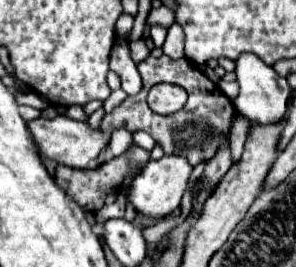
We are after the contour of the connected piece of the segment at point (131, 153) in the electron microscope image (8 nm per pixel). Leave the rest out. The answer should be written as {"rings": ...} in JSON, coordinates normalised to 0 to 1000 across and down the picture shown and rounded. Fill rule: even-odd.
{"rings":[[[453,539],[453,547],[439,547],[412,584],[392,584],[392,592],[378,592],[378,599],[338,614],[338,622],[318,629],[318,637],[304,637],[304,629],[264,637],[264,629],[236,629],[236,622],[209,622],[209,614],[203,614],[203,622],[189,629],[182,667],[189,667],[189,689],[196,689],[223,727],[236,727],[284,787],[297,787],[297,794],[331,794],[331,787],[351,772],[358,734],[385,727],[385,719],[412,697],[412,682],[419,682],[419,667],[426,667],[432,652],[466,652],[500,599],[507,599],[507,569],[486,562],[486,554],[473,554],[466,539]]]}

